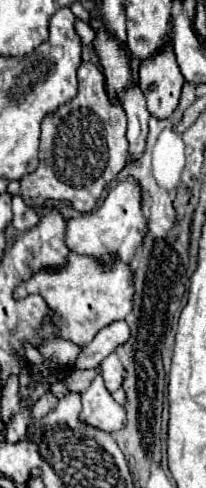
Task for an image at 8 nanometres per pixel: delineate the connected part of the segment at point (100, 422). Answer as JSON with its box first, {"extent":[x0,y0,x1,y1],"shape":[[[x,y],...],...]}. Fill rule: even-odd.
{"extent":[81,375,125,433],"shape":[[[101,375],[93,379],[93,383],[81,393],[81,419],[93,427],[105,429],[109,433],[121,429],[125,425],[125,409],[115,403],[111,393],[105,389]]]}

